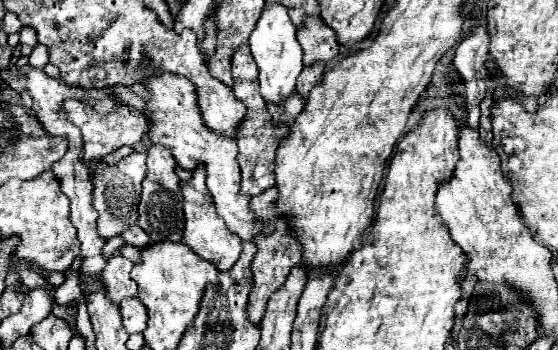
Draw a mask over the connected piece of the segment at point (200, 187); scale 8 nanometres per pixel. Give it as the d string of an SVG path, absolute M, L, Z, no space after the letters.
M200 165L192 177L192 181L184 187L182 185L182 195L184 195L184 217L186 217L186 229L184 229L184 237L182 237L182 243L186 247L190 247L200 259L204 261L210 261L216 265L218 271L222 273L228 273L236 259L240 257L240 251L242 251L242 241L238 235L230 233L228 227L224 225L224 221L218 217L216 213L216 207L212 203L212 195L208 193L206 189L206 171L204 167Z

